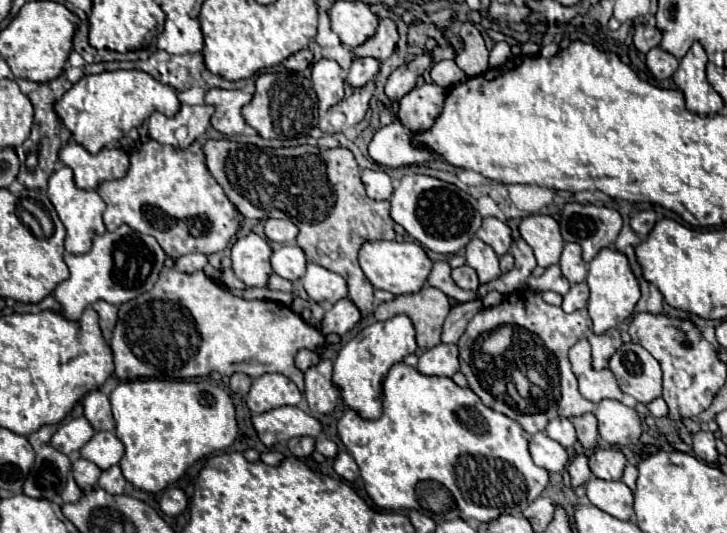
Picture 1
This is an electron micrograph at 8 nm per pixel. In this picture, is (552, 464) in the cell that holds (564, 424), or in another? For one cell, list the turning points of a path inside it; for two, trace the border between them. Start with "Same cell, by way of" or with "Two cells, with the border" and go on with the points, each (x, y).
Two cells, with the border (545, 431), (545, 433), (550, 438), (552, 438), (552, 440), (556, 440), (557, 443), (560, 443), (564, 448), (567, 448), (570, 451)

